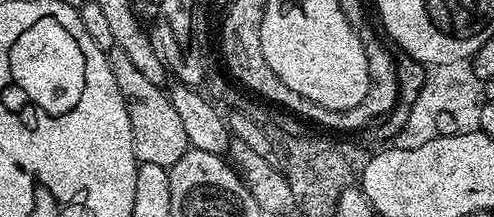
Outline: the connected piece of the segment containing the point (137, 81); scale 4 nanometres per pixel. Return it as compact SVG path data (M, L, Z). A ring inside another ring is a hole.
M118 48L107 51L108 63L116 71L116 83L124 93L124 103L130 116L132 129L132 147L136 153L137 163L158 164L159 166L173 166L182 160L184 153L189 150L186 128L178 112L174 112L174 104L161 87L154 86L130 64L130 56Z

